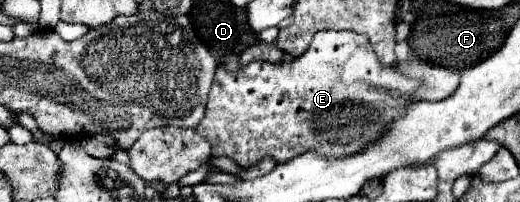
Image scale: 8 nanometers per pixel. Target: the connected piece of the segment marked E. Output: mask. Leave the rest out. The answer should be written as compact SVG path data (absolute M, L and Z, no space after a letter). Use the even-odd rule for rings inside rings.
M323 30L317 32L305 56L299 56L291 62L251 62L249 66L239 68L233 74L219 68L209 92L205 118L197 126L197 132L201 132L201 136L209 140L211 156L233 158L243 168L255 166L265 156L271 156L281 164L309 150L315 150L325 158L345 158L363 152L373 142L377 142L377 138L381 138L389 130L389 124L397 116L401 116L401 112L411 102L415 102L411 100L411 96L419 86L421 80L413 80L401 74L397 64L379 64L365 36L357 32Z

